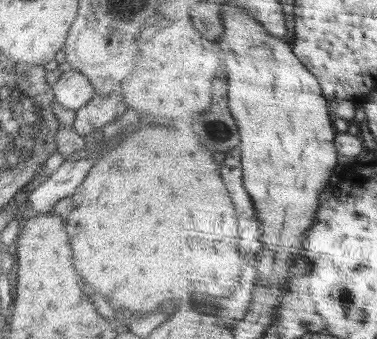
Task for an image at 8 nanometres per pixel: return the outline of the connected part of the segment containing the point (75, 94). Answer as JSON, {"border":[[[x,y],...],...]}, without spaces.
{"border":[[[70,69],[61,73],[57,82],[52,85],[54,100],[69,110],[79,110],[85,106],[95,90],[89,79],[78,70]]]}

